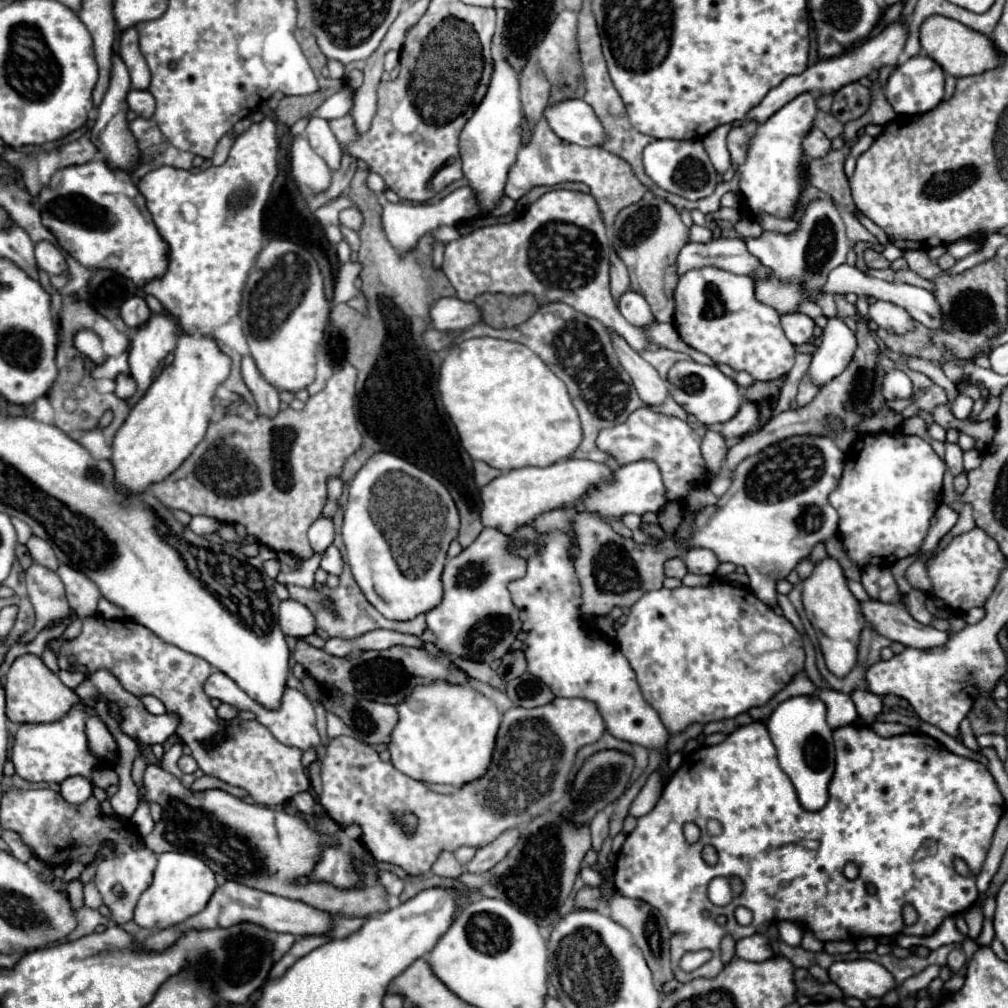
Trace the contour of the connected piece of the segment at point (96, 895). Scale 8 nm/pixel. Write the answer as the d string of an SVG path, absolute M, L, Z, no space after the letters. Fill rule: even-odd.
M95 881L85 883L85 905L91 909L99 909L103 905L103 899L101 899L101 893L97 891Z

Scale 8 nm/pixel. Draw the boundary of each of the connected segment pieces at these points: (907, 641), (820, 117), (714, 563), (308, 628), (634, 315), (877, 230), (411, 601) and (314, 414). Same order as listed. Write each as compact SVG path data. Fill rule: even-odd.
M861 601L861 611L867 623L883 637L891 641L899 641L905 647L929 649L943 645L947 641L945 631L937 631L935 627L925 627L917 623L905 603L881 603L881 601Z
M821 109L817 111L817 117L815 117L813 125L815 125L817 129L821 129L821 131L825 133L827 139L835 139L835 137L839 137L839 135L843 133L843 127L845 127L837 117L833 117L833 115L829 115L829 113L821 111Z
M691 549L683 561L687 563L689 573L697 573L697 575L713 575L719 567L719 559L713 551L709 549Z
M281 601L281 611L279 611L279 625L283 629L285 635L295 637L295 639L303 639L307 635L313 635L317 629L317 621L313 617L313 613L297 603L297 601Z
M631 289L621 295L617 307L619 307L619 313L621 313L631 325L643 327L643 323L651 323L651 319L653 319L647 301L645 301L639 293L635 293L635 291L631 291Z
M859 213L859 221L861 221L861 223L863 223L863 225L865 225L865 227L867 227L867 229L869 229L869 231L871 231L875 237L877 237L877 241L879 241L881 245L887 245L887 243L889 243L889 239L887 239L885 231L883 231L881 227L877 227L877 225L875 225L871 219L867 219L867 217L863 217L863 215Z
M385 451L371 455L371 459L351 479L349 501L345 505L345 519L341 529L349 557L349 567L367 601L387 619L409 621L421 613L431 611L441 603L441 571L445 565L447 547L457 537L457 529L459 513L445 485L441 485L427 471L415 467L413 463L397 455Z
M345 363L343 367L335 369L327 381L327 389L311 395L301 411L287 407L275 417L259 415L255 421L247 421L241 415L223 415L217 421L211 421L205 439L195 447L189 459L163 483L151 485L151 493L169 509L183 509L189 515L207 515L221 523L241 523L247 527L251 537L271 551L291 553L295 559L307 561L313 557L307 529L325 507L325 481L339 475L347 455L355 453L361 445L361 435L353 413L355 381L357 369L351 363ZM197 475L209 475L209 485L205 485Z

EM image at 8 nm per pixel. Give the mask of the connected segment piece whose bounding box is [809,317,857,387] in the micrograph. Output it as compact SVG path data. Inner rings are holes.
M837 317L829 319L823 329L823 341L809 365L809 377L817 387L823 387L837 375L841 375L855 353L857 341L853 331Z

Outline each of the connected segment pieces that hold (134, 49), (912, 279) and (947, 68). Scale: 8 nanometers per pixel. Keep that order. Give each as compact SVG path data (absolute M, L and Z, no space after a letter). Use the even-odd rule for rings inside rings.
M129 27L121 33L119 39L119 55L125 61L129 75L131 75L131 87L133 89L147 89L151 81L151 73L147 67L145 57L139 51L139 35L135 27Z
M897 271L895 273L895 279L897 281L903 281L903 283L911 283L911 285L917 285L917 287L923 287L923 289L927 289L927 291L937 291L937 287L935 287L935 283L931 283L931 281L927 281L927 279L921 279L917 273L913 273L913 271Z
M931 15L929 19L925 19L925 23L921 25L921 31L919 31L919 43L921 43L921 49L925 51L925 55L929 59L933 59L947 75L953 75L953 77L977 75L977 73L983 73L983 71L999 65L999 57L995 55L995 49L991 47L989 37L979 35L949 17Z

